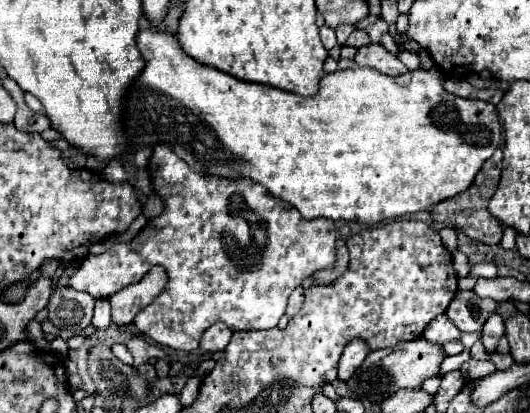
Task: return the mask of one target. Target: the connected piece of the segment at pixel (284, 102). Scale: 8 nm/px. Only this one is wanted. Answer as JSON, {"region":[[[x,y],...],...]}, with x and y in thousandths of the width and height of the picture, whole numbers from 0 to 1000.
{"region":[[[279,68],[279,73],[264,73],[257,87],[257,107],[268,111],[268,140],[275,150],[272,169],[253,189],[253,199],[245,203],[245,213],[238,218],[234,237],[230,237],[230,257],[234,257],[234,334],[238,334],[238,358],[226,378],[238,383],[242,373],[253,378],[260,363],[268,358],[294,358],[298,354],[321,354],[328,358],[328,373],[340,378],[362,412],[377,416],[377,421],[400,421],[400,426],[419,426],[419,431],[434,431],[442,436],[445,421],[464,426],[472,436],[483,436],[483,446],[502,450],[513,475],[551,494],[574,528],[626,528],[626,533],[668,533],[691,547],[706,547],[728,528],[751,528],[762,518],[781,518],[792,508],[808,508],[815,504],[823,489],[853,479],[868,465],[875,465],[875,455],[883,455],[883,446],[891,446],[898,416],[906,412],[906,402],[913,397],[913,387],[921,387],[936,354],[943,349],[947,334],[947,315],[943,315],[943,286],[940,286],[940,266],[932,252],[921,252],[913,242],[879,242],[879,237],[864,237],[849,223],[838,218],[834,203],[834,179],[826,165],[811,165],[811,169],[770,169],[762,184],[728,184],[713,169],[702,165],[660,165],[660,169],[634,169],[626,179],[611,179],[604,189],[600,203],[600,223],[592,232],[562,232],[551,223],[536,223],[513,208],[498,208],[498,203],[483,203],[483,199],[460,199],[449,194],[426,174],[415,174],[400,160],[385,160],[374,155],[366,140],[358,140],[336,107],[332,87],[321,77],[306,77],[294,68]]]}

